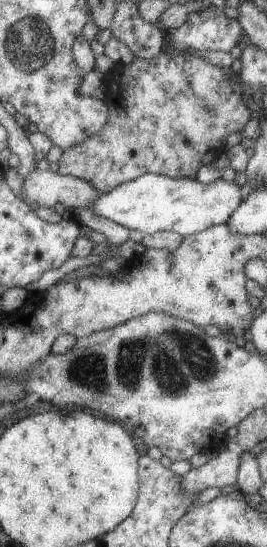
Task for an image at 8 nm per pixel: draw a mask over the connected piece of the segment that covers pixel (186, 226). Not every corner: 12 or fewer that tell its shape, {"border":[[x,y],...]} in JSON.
{"border":[[144,173],[88,208],[143,235],[225,224],[234,181]]}

